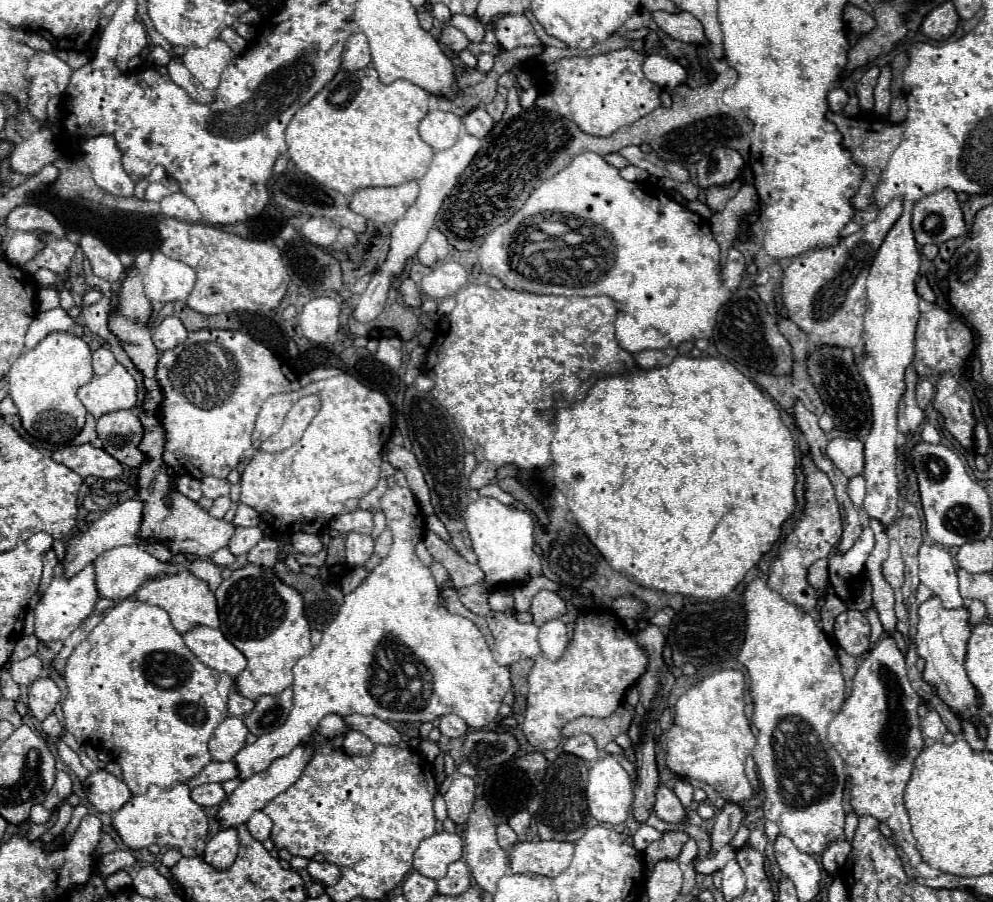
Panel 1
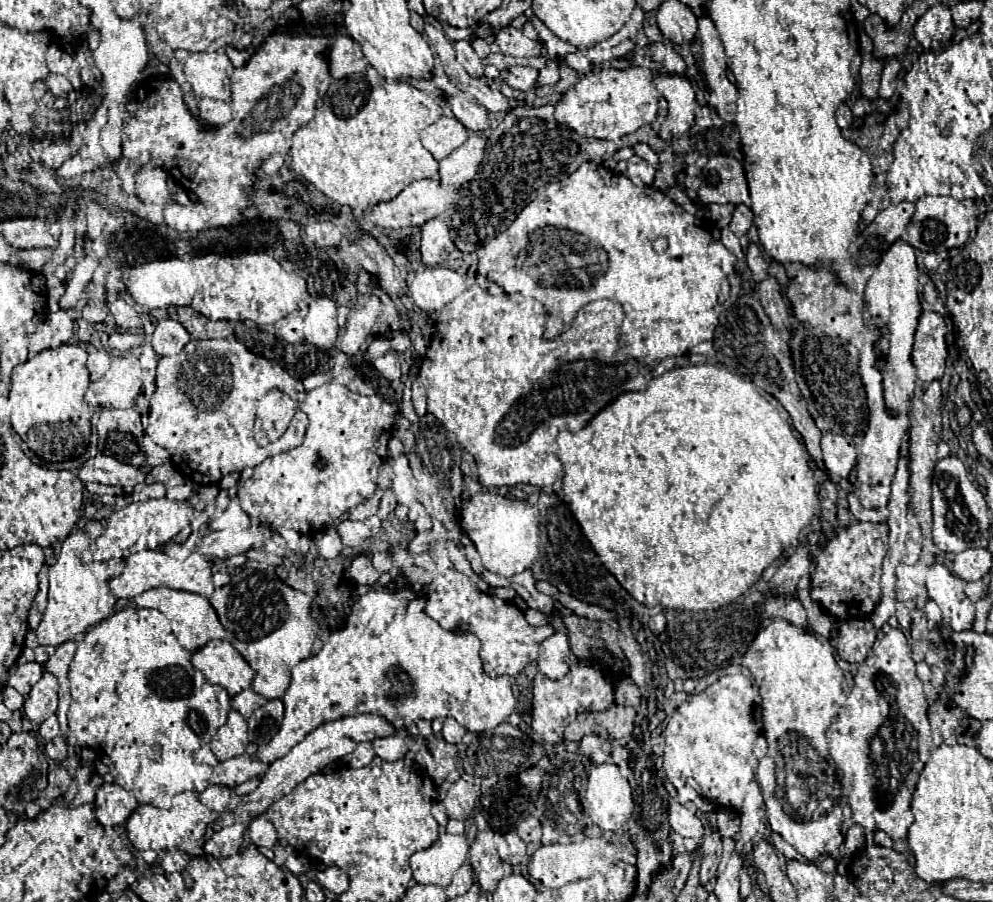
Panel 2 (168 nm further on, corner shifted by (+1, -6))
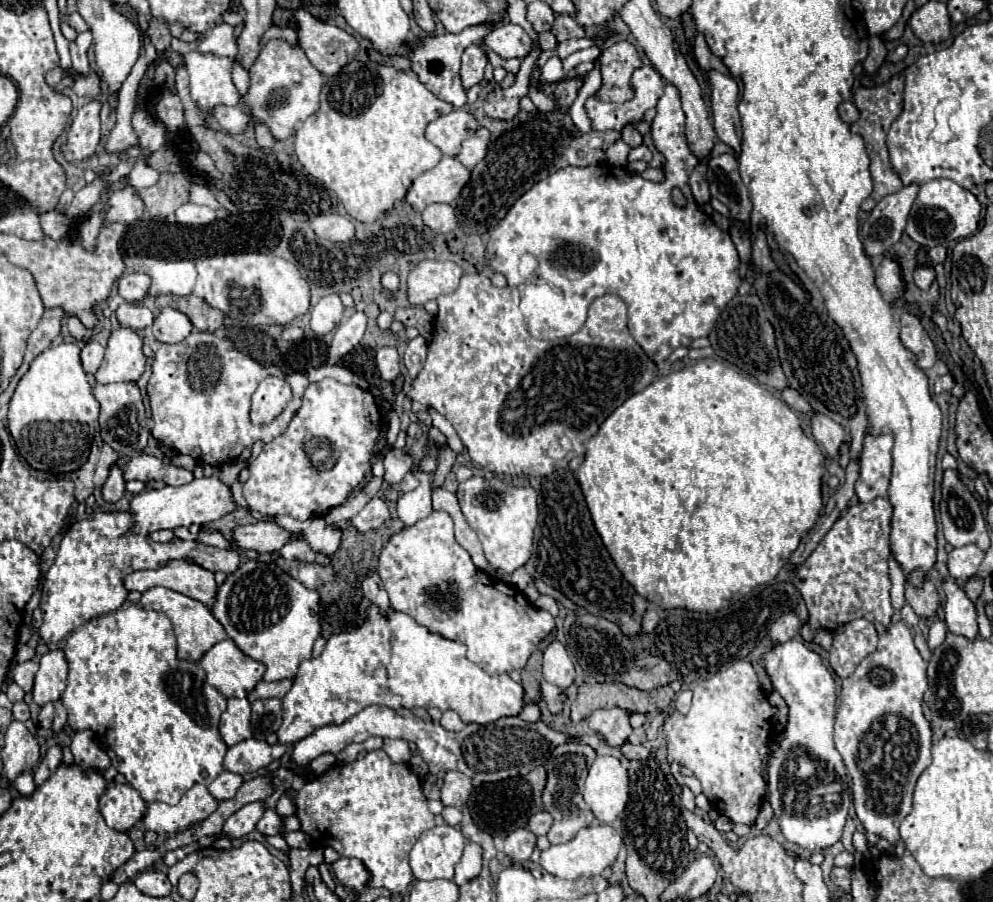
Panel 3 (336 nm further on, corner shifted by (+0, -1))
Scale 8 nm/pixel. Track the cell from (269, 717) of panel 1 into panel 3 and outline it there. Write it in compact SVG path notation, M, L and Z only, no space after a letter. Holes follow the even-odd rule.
M267 698L251 704L251 728L255 740L265 740L269 734L277 732L281 724L281 700Z

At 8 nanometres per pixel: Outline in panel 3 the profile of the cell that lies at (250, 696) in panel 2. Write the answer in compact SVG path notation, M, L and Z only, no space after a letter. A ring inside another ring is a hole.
M281 680L281 682L259 682L251 694L247 696L249 702L255 700L263 700L263 698L283 698L287 694L287 690L291 688L291 680Z

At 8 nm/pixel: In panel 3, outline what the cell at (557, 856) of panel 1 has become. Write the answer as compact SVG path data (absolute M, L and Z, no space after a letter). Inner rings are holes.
M597 824L597 826L587 826L583 830L577 832L577 836L565 844L557 844L557 846L549 846L547 850L541 852L539 858L539 866L559 878L569 878L569 880L577 880L577 878L587 878L587 876L597 876L601 874L609 864L615 862L617 854L619 854L619 846L621 846L621 836L617 834L617 830L613 830L611 826L605 824Z

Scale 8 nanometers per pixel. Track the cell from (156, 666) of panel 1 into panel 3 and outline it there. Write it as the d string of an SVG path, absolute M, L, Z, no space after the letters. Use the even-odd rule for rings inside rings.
M129 604L93 618L71 634L65 644L65 658L69 664L69 678L61 700L67 708L71 730L91 730L91 716L95 716L97 724L93 724L93 730L103 730L103 742L115 752L111 766L127 778L145 802L157 800L177 804L193 784L209 786L223 772L227 746L223 744L217 726L227 708L227 698L205 682L205 670L197 662L181 660L177 656L177 638L165 612ZM105 708L113 708L113 720L107 728Z

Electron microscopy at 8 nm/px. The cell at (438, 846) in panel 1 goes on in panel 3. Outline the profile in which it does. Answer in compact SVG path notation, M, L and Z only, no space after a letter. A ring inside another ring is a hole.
M443 824L421 834L411 850L411 870L417 880L453 878L453 868L461 860L465 836L461 830Z

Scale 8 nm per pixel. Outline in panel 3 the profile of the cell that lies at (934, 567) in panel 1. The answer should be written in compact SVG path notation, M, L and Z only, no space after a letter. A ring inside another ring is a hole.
M943 580L945 622L953 634L977 638L977 614L973 602L955 580Z

